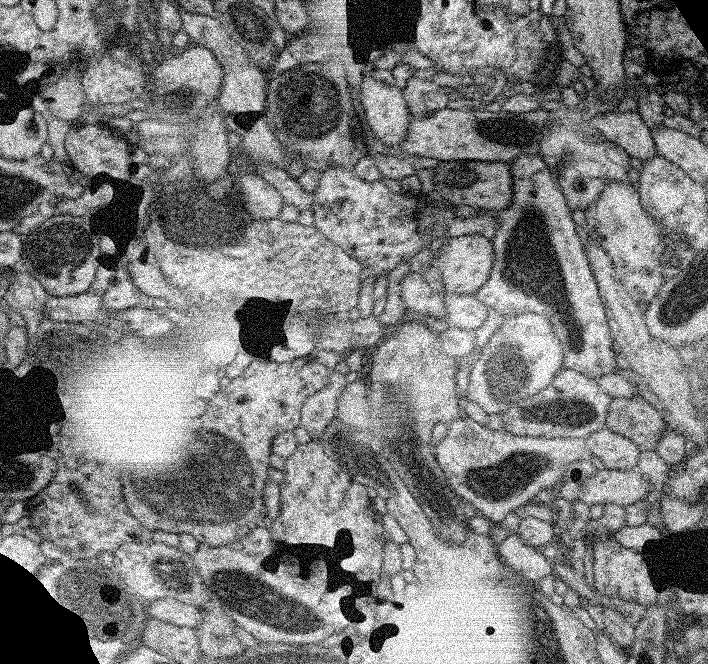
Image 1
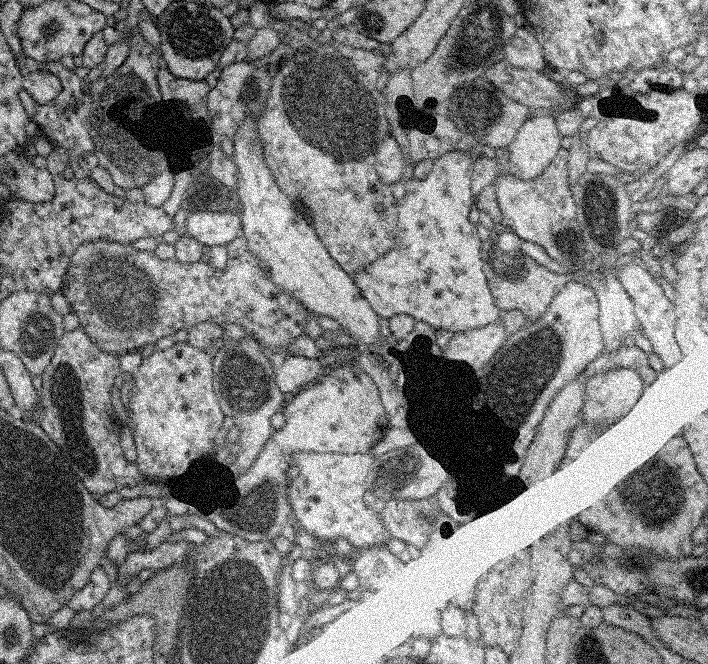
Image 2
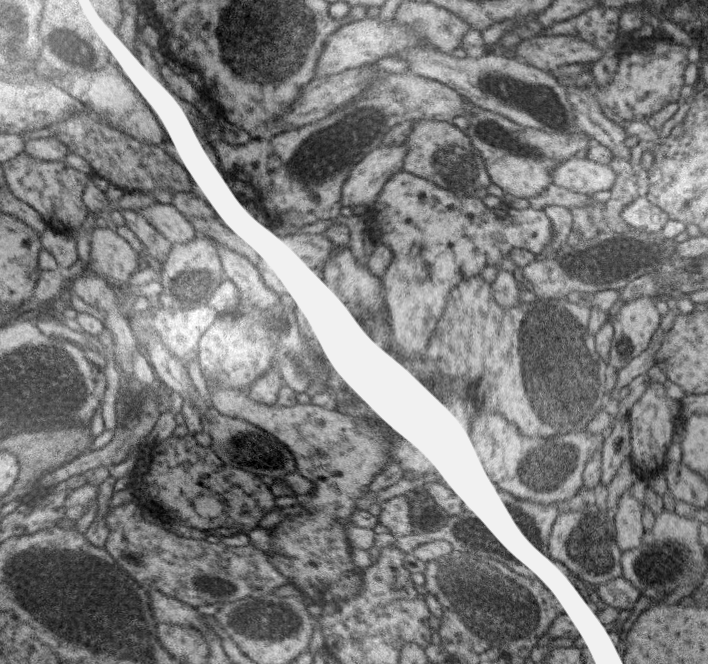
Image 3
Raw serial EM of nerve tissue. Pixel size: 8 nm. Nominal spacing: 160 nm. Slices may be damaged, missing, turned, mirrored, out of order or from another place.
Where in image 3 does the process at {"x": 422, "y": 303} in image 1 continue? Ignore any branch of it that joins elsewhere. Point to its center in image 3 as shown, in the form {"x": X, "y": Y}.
{"x": 306, "y": 253}

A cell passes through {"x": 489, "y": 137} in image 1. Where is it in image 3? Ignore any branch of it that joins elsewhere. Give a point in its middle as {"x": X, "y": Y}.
{"x": 518, "y": 156}

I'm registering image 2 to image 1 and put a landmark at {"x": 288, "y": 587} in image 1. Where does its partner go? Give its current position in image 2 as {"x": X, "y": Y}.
{"x": 99, "y": 421}

